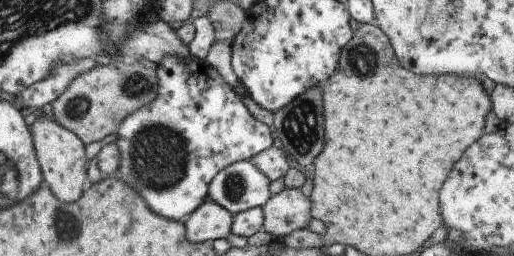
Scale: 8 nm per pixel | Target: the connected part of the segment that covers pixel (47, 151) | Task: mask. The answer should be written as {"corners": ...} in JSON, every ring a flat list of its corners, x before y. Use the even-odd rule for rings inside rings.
{"corners":[[48,110,34,114,31,127,34,128,34,141,46,183,62,201,66,203,78,201,88,187,88,157,86,157,85,141,82,141,77,133,63,126]]}

